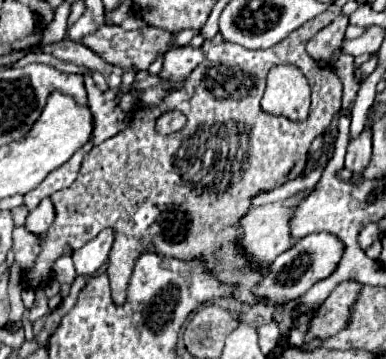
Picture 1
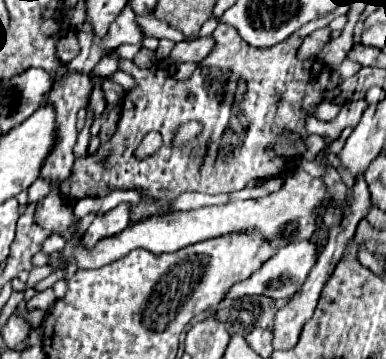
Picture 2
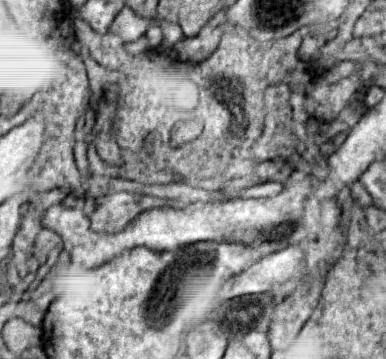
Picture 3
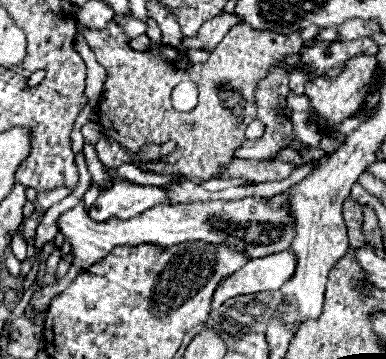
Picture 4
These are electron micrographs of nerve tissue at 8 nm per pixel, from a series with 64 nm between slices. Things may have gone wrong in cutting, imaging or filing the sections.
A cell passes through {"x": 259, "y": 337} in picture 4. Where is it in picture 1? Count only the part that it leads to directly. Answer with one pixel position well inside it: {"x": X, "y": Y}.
{"x": 270, "y": 335}

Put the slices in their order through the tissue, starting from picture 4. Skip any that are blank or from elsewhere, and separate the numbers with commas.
4, 3, 2, 1

